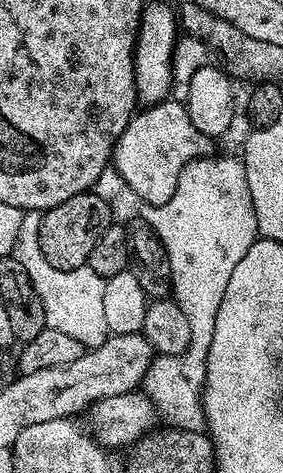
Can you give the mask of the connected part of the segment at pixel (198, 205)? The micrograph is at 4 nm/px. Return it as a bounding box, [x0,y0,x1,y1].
[144,156,258,427]

